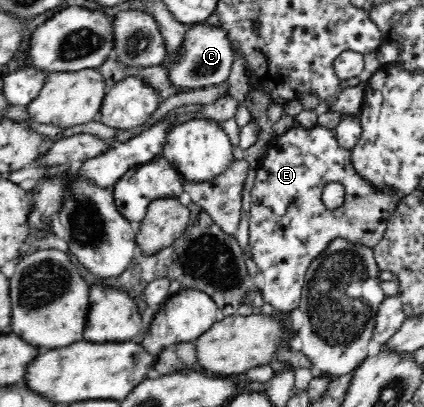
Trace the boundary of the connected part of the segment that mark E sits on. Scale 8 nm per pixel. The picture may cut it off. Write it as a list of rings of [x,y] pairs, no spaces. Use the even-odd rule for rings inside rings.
[[[295,123],[290,130],[271,138],[267,148],[262,164],[255,170],[251,190],[250,254],[264,276],[264,288],[261,290],[264,302],[270,303],[278,311],[292,311],[301,302],[306,272],[312,260],[322,255],[330,243],[338,239],[366,248],[376,248],[386,233],[390,216],[397,212],[396,208],[404,196],[392,187],[381,189],[371,180],[364,179],[364,175],[356,171],[351,150],[340,147],[333,128],[318,123],[313,128],[302,128]],[[330,182],[341,184],[345,192],[342,204],[334,210],[326,207],[322,201],[323,188]]]

